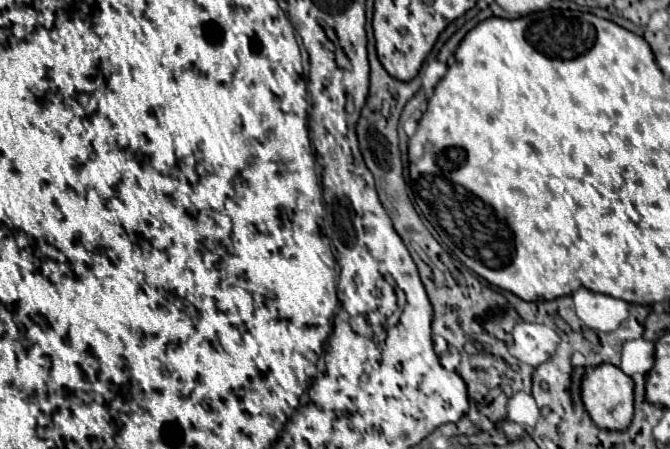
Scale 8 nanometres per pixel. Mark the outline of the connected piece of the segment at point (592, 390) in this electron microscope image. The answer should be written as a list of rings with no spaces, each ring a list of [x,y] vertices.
[[[601,363],[585,371],[581,379],[581,399],[595,425],[601,429],[623,431],[633,419],[633,381],[615,365]]]

